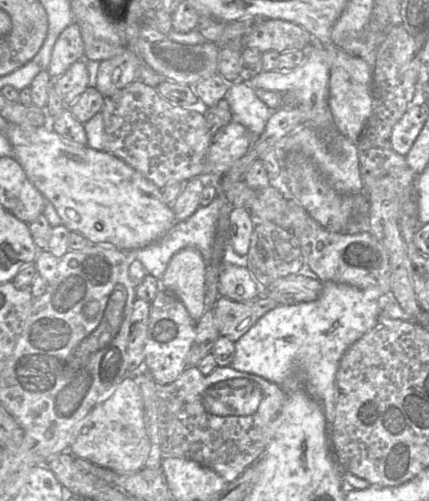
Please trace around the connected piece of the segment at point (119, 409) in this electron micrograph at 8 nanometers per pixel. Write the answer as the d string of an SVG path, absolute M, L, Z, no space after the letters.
M126 377L113 394L105 401L103 399L92 409L82 421L77 438L70 447L74 457L90 461L100 467L112 470L116 474L131 474L145 467L151 450L151 443L145 426L145 410L140 385L130 377Z

